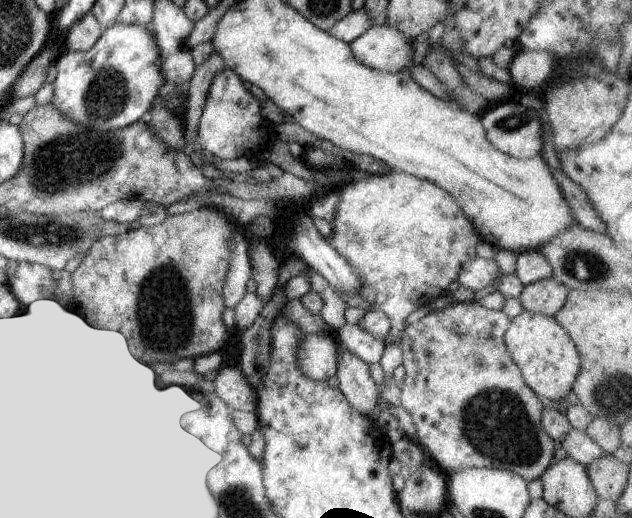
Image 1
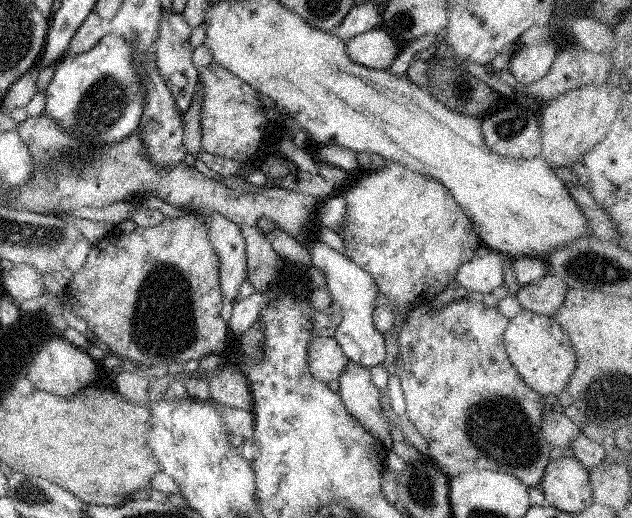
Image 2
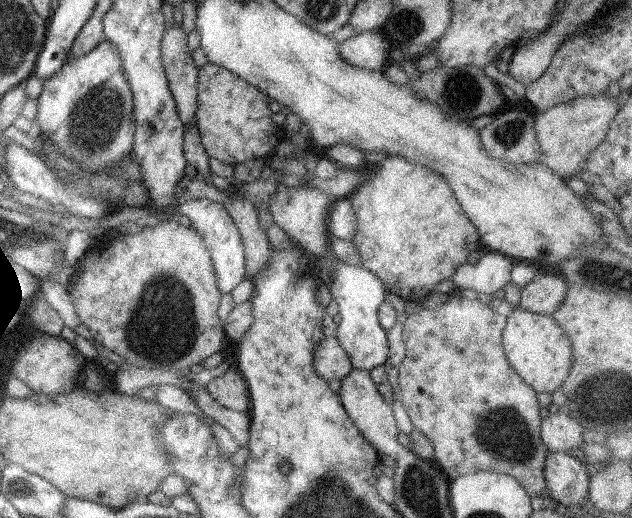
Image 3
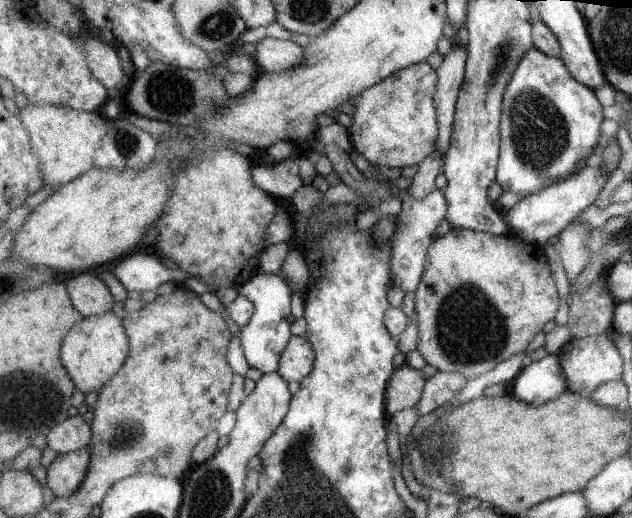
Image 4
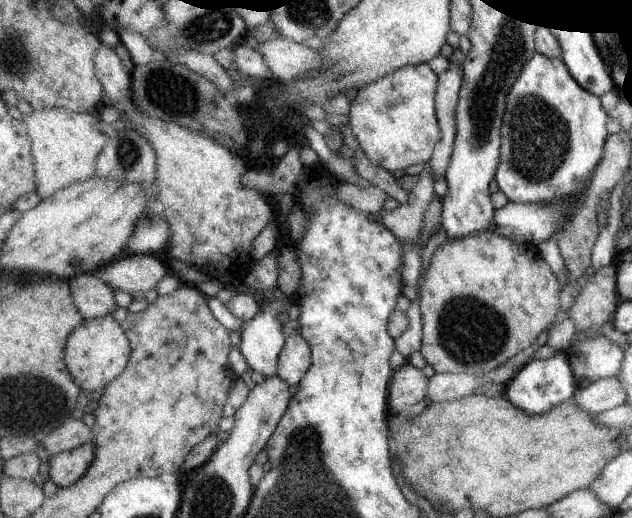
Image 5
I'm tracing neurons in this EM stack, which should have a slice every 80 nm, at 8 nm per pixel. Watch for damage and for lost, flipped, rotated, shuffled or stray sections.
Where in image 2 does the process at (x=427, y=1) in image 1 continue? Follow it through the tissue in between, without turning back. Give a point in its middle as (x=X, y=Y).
(x=414, y=12)

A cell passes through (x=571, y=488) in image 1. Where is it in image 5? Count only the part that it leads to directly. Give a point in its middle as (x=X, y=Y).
(x=65, y=469)

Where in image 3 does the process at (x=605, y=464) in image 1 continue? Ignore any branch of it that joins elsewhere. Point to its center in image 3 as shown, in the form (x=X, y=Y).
(x=612, y=489)

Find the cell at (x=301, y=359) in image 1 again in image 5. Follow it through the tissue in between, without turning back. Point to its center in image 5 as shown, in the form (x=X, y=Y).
(x=294, y=359)

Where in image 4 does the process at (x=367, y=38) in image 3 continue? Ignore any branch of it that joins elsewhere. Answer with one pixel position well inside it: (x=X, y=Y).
(x=272, y=55)

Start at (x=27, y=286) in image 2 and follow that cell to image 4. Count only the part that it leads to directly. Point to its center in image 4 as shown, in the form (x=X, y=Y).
(x=623, y=280)

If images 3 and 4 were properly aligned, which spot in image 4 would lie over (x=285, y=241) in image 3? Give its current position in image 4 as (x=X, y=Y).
(x=346, y=241)

